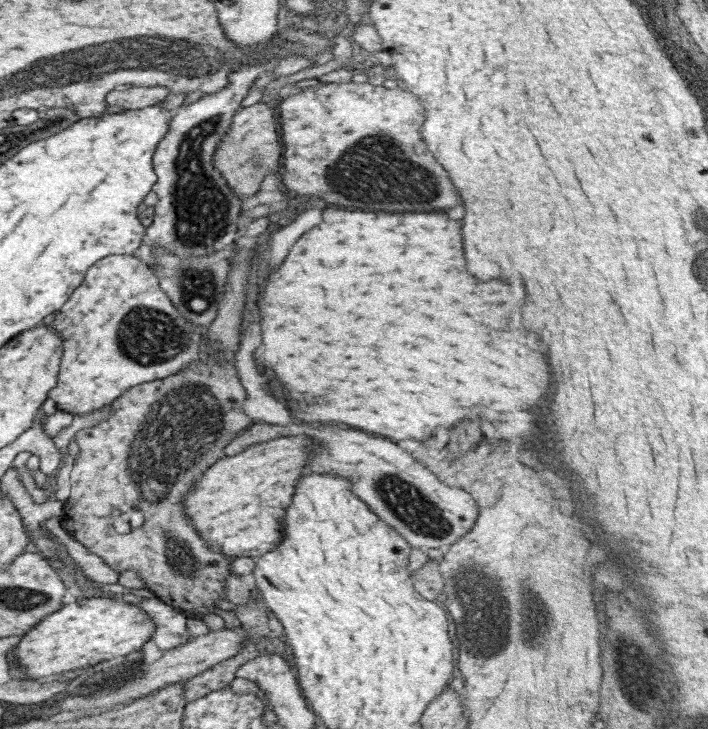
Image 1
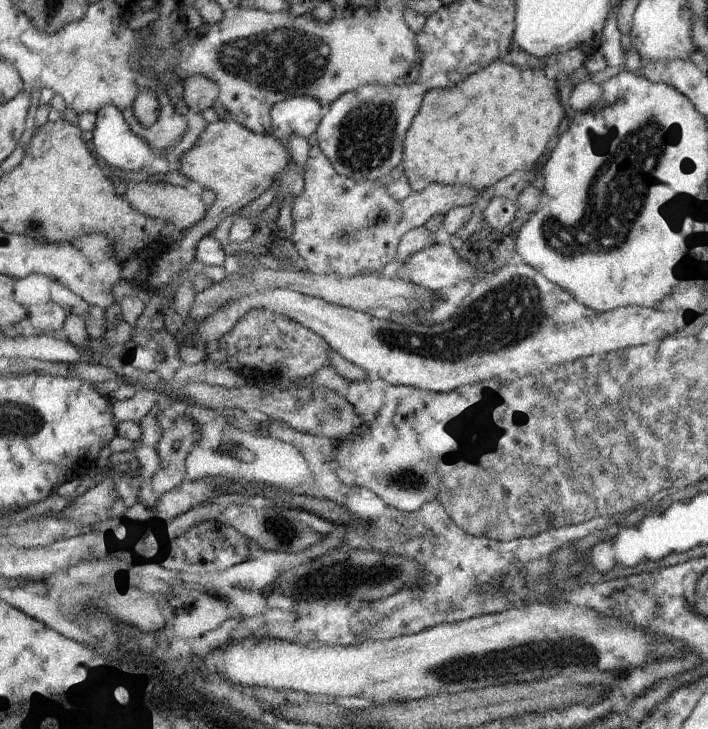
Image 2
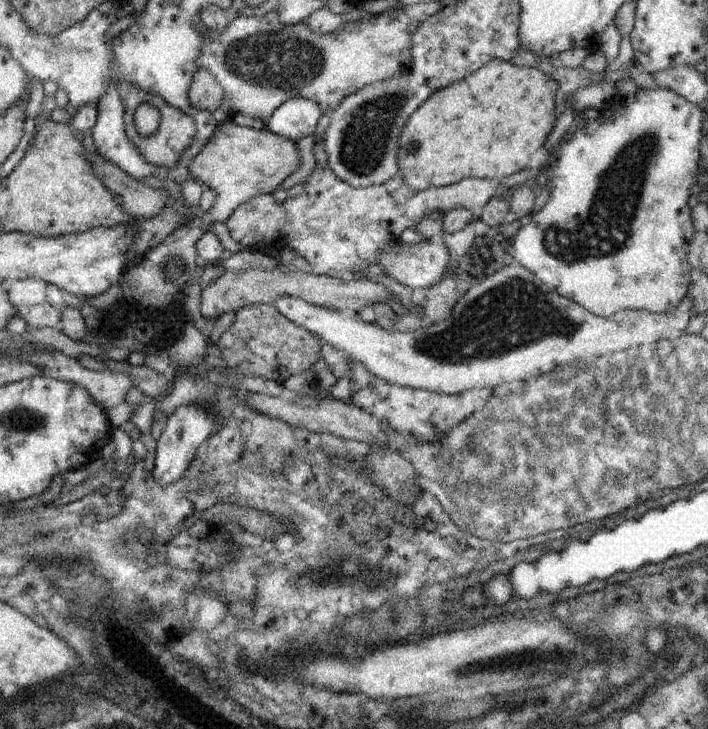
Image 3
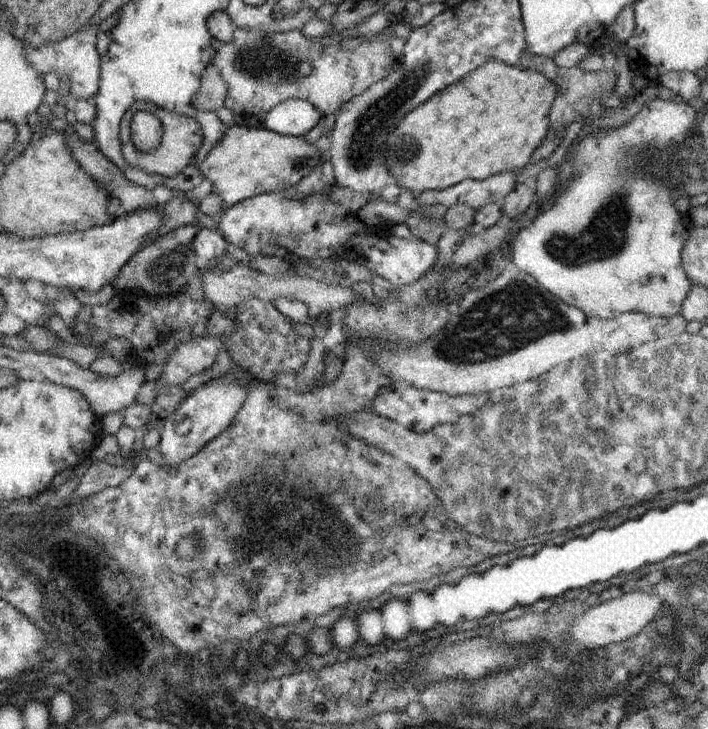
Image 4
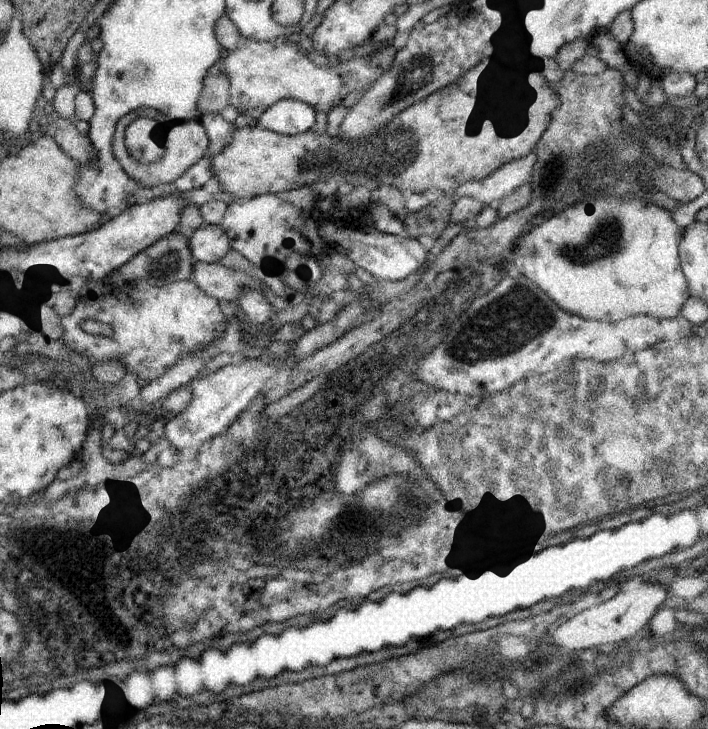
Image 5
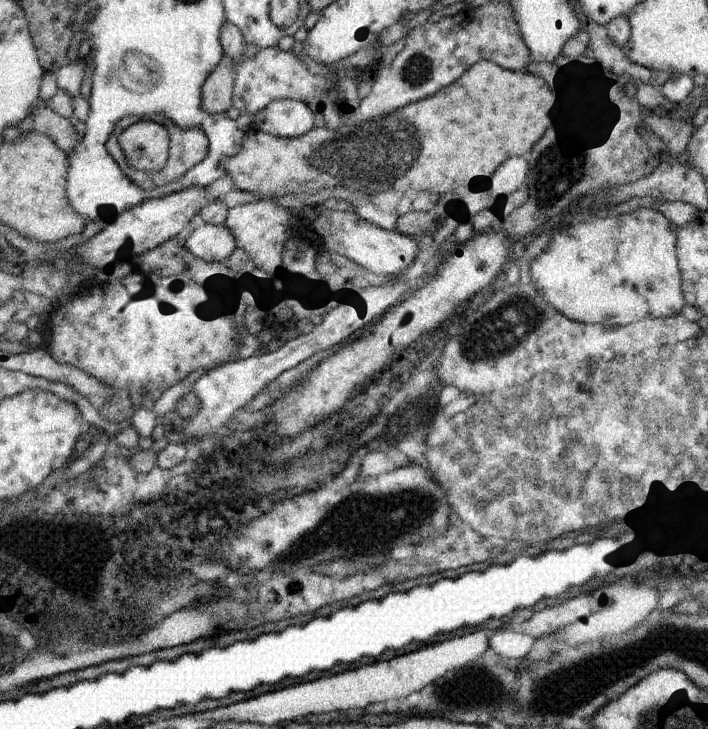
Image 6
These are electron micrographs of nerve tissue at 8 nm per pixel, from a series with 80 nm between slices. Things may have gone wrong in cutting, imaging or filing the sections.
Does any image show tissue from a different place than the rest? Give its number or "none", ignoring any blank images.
1

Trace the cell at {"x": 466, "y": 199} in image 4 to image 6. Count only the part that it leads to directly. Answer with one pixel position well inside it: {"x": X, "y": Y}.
{"x": 513, "y": 174}

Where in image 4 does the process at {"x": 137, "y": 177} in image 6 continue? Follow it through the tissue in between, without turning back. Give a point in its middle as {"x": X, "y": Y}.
{"x": 181, "y": 140}

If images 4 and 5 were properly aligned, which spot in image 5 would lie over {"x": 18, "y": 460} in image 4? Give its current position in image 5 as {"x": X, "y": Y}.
{"x": 18, "y": 460}

